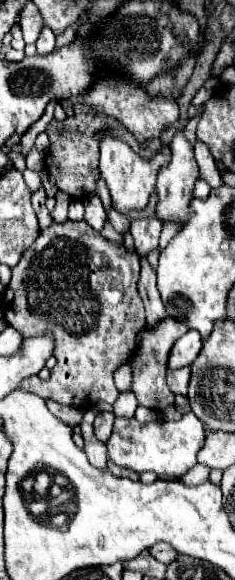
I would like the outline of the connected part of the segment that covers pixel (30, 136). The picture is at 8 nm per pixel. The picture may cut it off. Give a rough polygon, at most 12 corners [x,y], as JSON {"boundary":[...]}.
{"boundary":[[48,103],[44,115],[22,135],[22,155],[54,119],[56,103]]}

